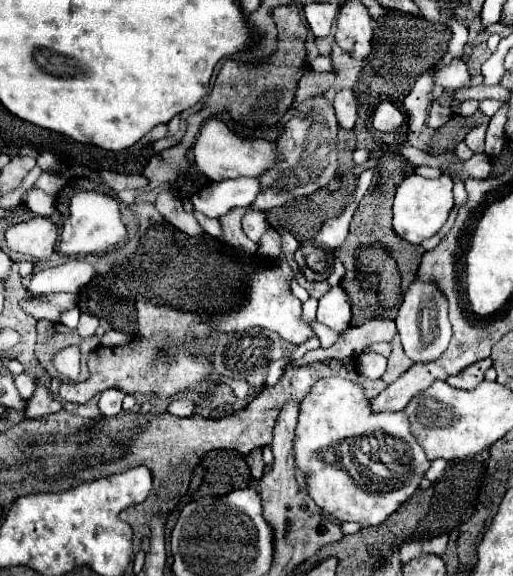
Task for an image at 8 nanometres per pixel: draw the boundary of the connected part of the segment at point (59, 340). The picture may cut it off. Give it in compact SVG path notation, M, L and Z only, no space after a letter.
M38 320L38 340L36 340L36 358L40 364L48 370L50 376L54 374L52 358L58 350L70 344L82 344L82 338L76 330L70 330L66 326L48 322L48 320Z

